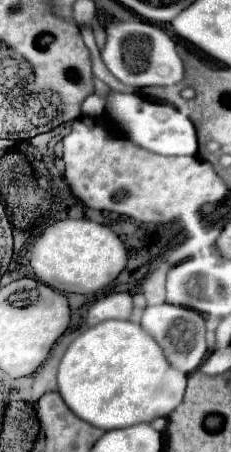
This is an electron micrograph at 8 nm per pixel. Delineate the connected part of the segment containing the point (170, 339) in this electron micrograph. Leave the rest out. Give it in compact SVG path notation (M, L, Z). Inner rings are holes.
M159 304L159 306L147 306L141 318L141 326L157 340L157 344L163 348L169 364L173 368L191 374L199 368L199 364L205 358L207 344L205 344L205 320L199 312L183 306L173 304Z

